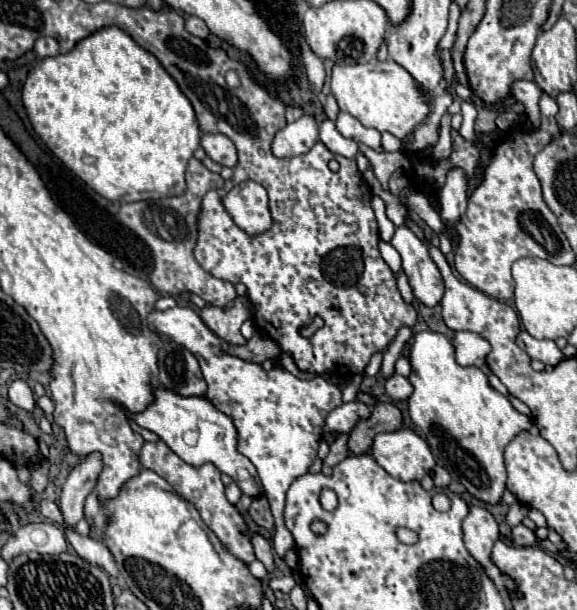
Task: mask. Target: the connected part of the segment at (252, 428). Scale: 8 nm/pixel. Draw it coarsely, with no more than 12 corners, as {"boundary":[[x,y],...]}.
{"boundary":[[191,307],[149,329],[195,355],[205,397],[233,417],[259,473],[281,559],[285,495],[317,457],[331,383],[287,381],[217,349]]}

